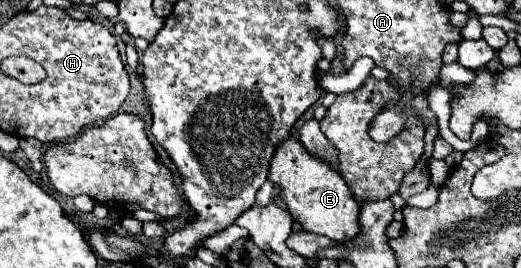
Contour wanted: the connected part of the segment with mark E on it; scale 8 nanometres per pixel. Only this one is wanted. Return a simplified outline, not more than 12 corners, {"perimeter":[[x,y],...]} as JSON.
{"perimeter":[[299,141],[275,151],[269,181],[305,231],[359,235],[361,203]]}

